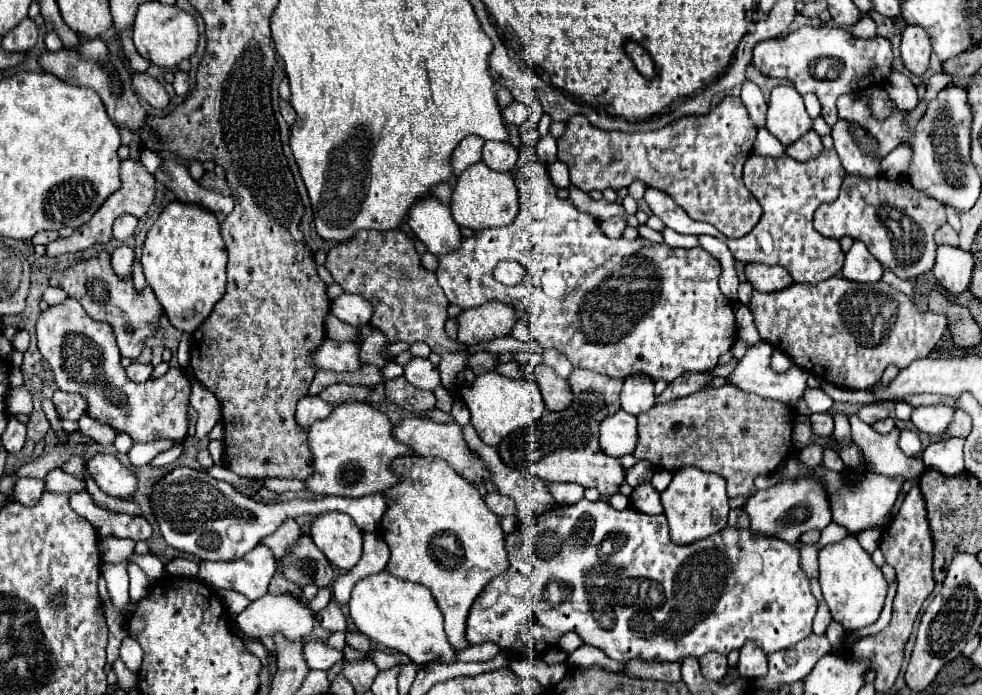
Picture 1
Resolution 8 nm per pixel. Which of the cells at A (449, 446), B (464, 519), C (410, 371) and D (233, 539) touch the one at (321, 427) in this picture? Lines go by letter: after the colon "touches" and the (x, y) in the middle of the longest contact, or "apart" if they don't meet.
A: touches (399, 441)
B: touches (393, 471)
C: apart
D: touches (351, 496)

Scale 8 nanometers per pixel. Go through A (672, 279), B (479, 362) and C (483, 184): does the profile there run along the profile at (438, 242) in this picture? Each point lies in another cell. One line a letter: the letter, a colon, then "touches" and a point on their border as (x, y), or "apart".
A: touches (451, 249)
B: apart
C: touches (453, 217)

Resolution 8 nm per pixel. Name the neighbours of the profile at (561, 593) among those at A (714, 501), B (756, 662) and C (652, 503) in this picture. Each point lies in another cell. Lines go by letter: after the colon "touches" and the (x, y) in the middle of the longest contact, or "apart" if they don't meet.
A: touches (684, 544)
B: touches (757, 644)
C: touches (644, 512)

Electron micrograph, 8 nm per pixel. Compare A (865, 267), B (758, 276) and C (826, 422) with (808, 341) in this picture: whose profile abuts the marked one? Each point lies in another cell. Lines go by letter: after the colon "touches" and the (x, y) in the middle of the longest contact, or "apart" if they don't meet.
A: touches (860, 282)
B: touches (772, 291)
C: apart

